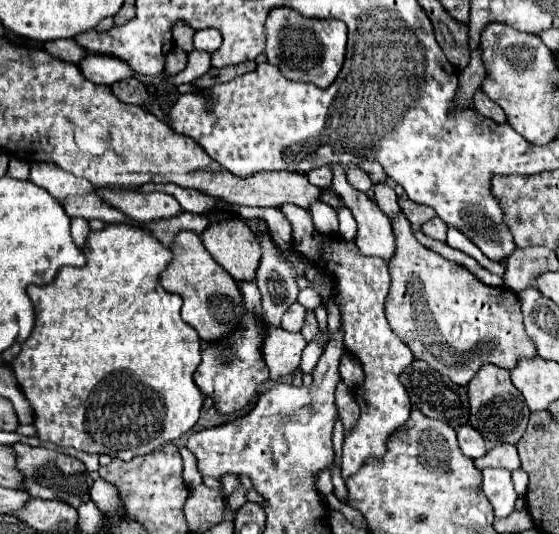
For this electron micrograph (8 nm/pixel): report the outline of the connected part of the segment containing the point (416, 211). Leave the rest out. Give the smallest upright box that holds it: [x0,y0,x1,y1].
[394,186,436,230]

